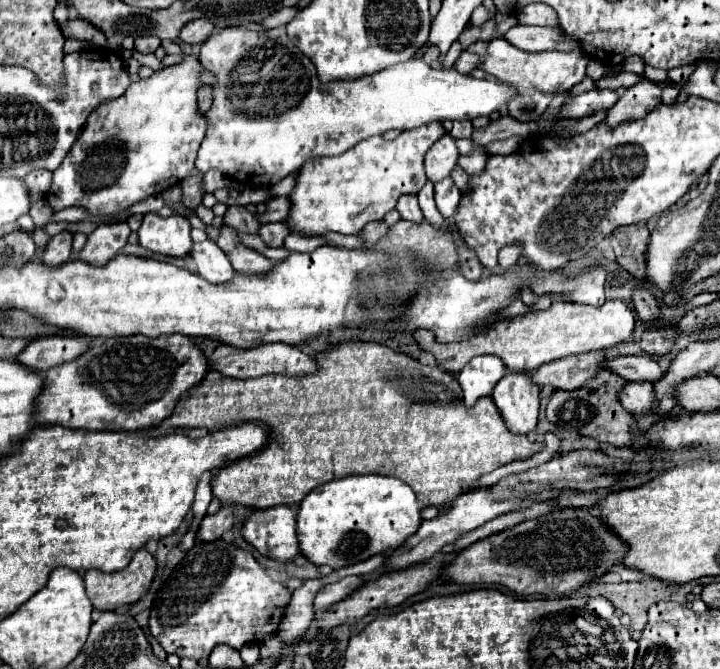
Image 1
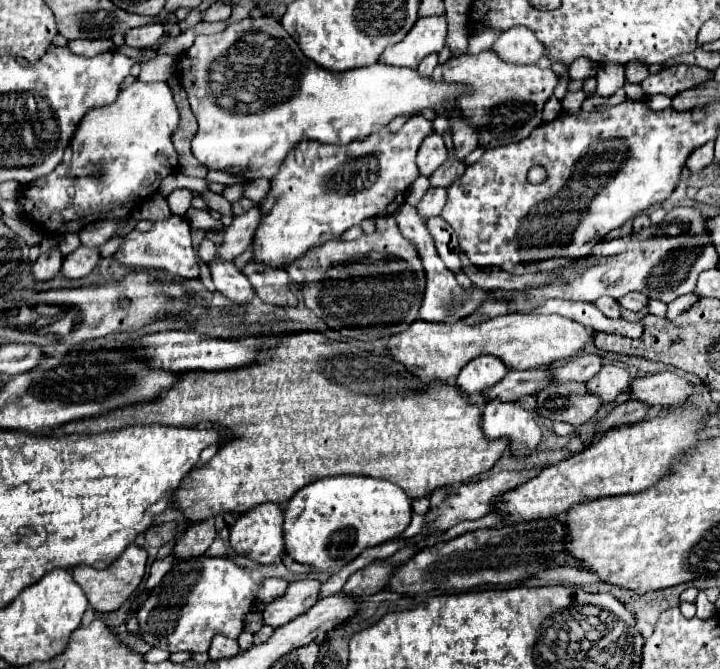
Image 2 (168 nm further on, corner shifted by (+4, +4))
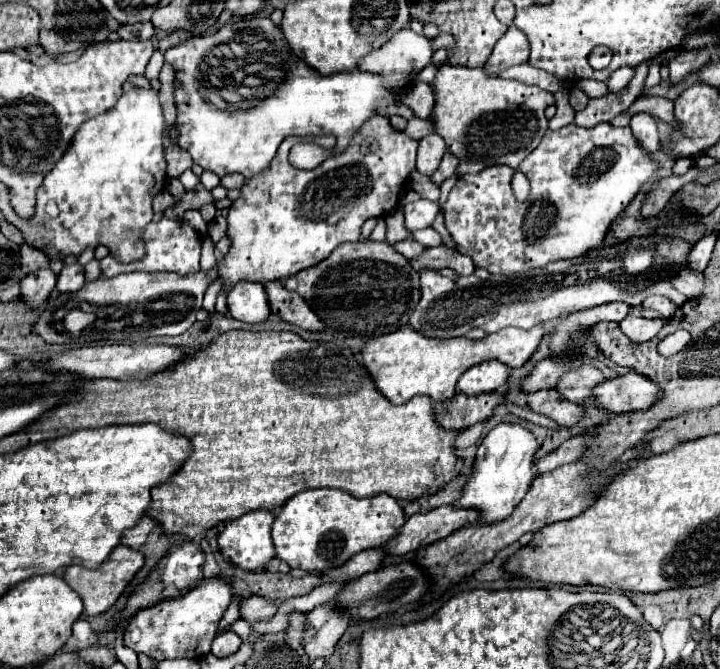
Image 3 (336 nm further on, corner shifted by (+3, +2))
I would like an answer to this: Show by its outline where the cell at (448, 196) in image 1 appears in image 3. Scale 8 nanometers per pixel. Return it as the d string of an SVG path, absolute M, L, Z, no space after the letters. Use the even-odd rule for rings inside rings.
M418 199L404 207L404 215L406 215L406 229L410 233L430 227L438 215L438 203L428 199Z

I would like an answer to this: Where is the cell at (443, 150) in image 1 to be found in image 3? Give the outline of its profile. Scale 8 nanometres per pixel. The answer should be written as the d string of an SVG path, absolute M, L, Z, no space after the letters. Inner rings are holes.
M430 133L426 135L424 139L420 139L418 143L418 161L416 161L416 169L422 173L422 175L432 175L442 157L446 153L446 143L442 141L442 137L438 137L438 133Z

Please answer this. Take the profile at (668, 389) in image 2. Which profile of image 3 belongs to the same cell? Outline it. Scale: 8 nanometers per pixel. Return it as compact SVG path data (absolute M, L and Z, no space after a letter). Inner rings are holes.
M630 371L622 377L614 377L602 381L592 389L592 399L598 409L608 413L630 413L642 411L658 401L660 389L648 377L640 377L638 373Z

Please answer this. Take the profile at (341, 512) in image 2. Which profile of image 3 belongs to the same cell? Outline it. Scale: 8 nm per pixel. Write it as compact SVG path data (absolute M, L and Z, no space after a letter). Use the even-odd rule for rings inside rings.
M308 489L290 497L272 525L276 557L292 569L322 573L324 569L344 565L352 555L364 549L376 549L390 541L406 521L402 507L390 495L356 499L340 489Z

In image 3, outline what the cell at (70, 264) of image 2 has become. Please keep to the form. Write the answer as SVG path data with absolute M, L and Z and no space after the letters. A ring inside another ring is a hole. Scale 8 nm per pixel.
M74 265L72 267L64 267L62 273L58 275L58 281L56 281L56 289L60 293L74 293L78 289L82 289L84 285L84 273L74 273Z

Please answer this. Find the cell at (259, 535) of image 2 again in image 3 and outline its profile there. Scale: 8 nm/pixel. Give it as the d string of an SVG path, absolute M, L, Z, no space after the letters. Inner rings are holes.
M252 511L224 525L218 535L220 553L244 571L262 571L276 555L270 537L274 515L270 511Z

